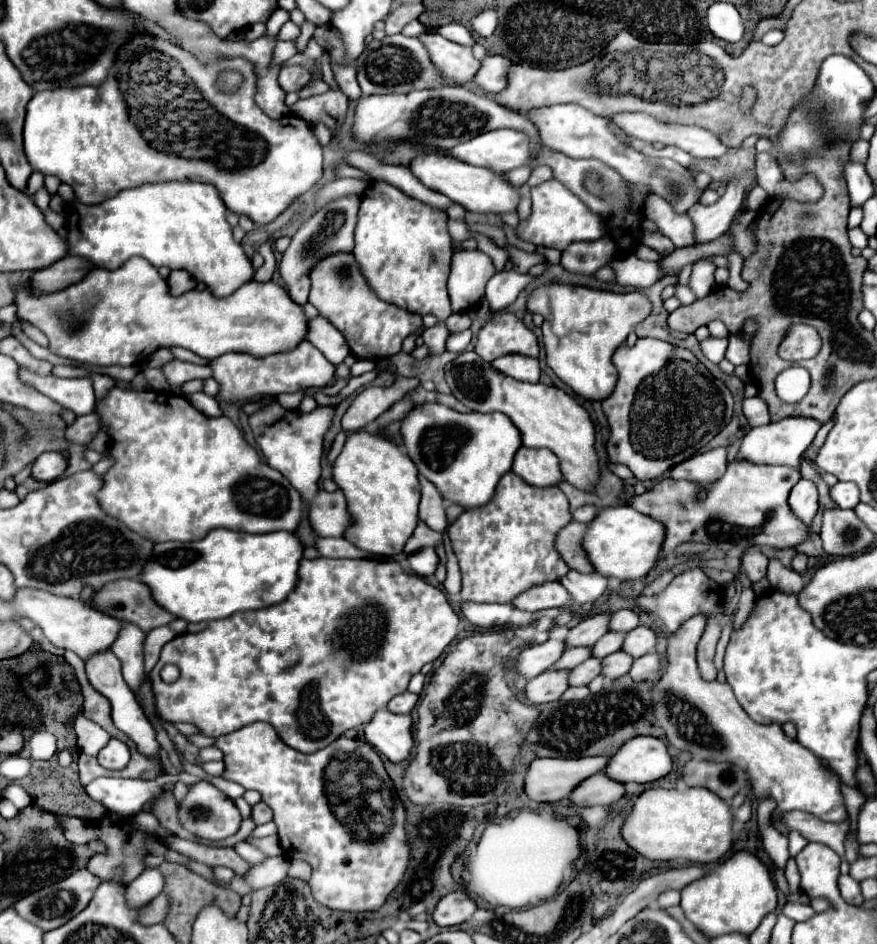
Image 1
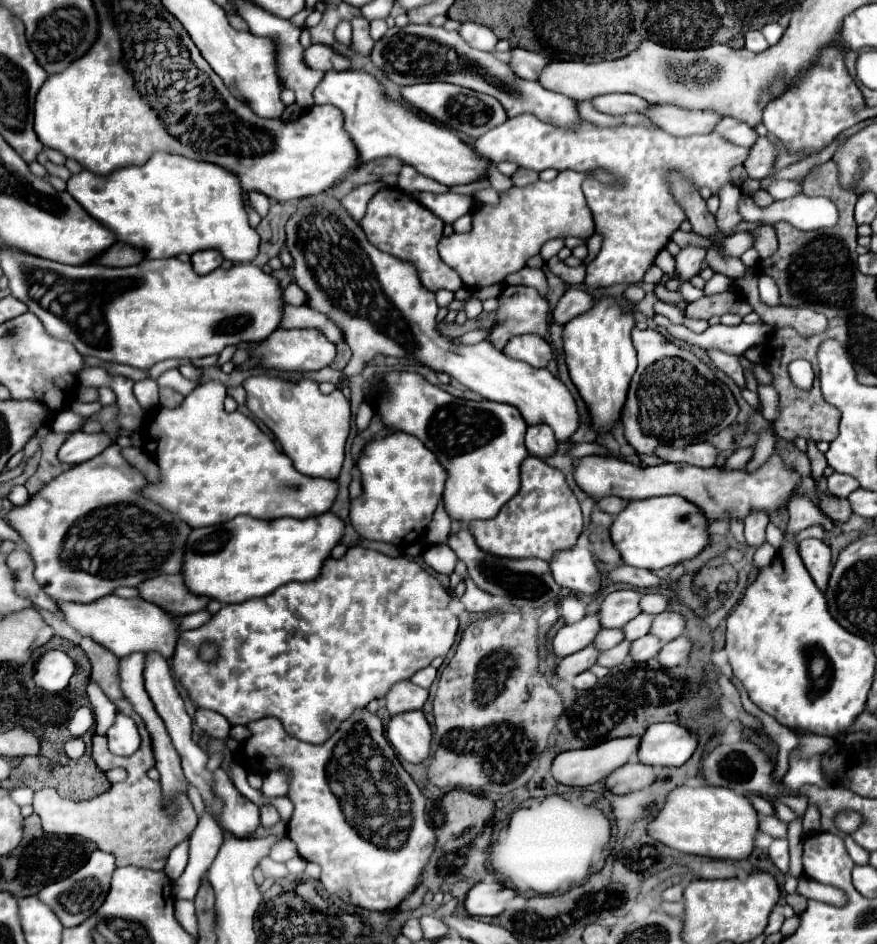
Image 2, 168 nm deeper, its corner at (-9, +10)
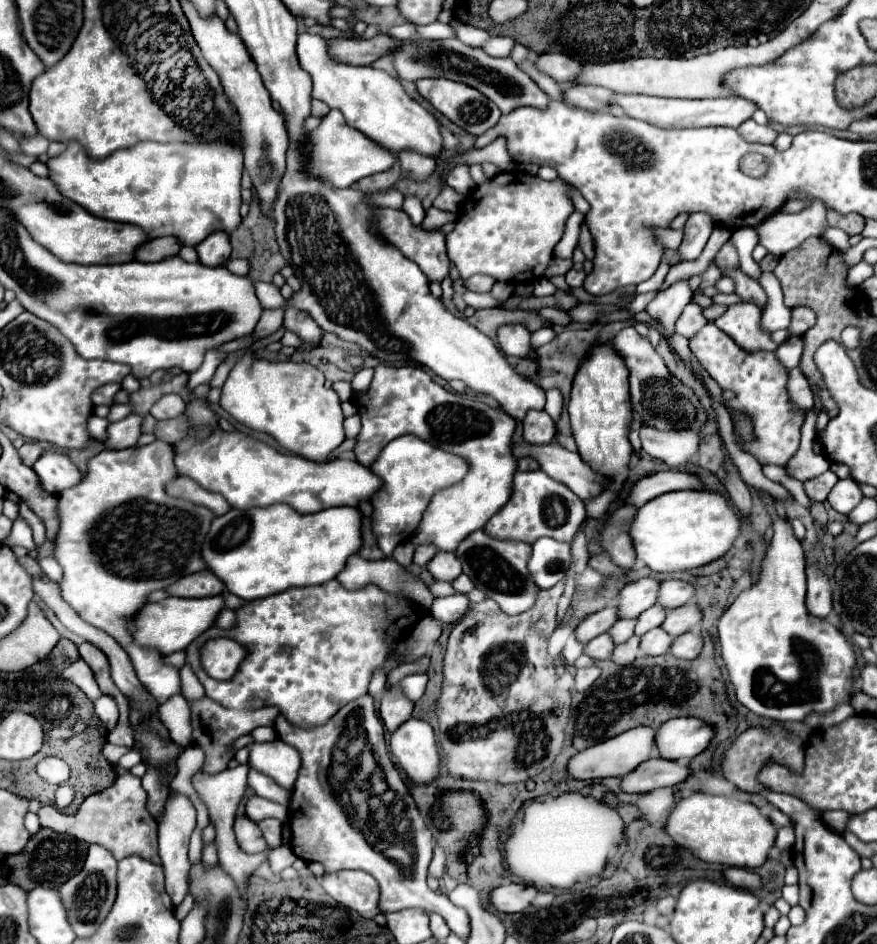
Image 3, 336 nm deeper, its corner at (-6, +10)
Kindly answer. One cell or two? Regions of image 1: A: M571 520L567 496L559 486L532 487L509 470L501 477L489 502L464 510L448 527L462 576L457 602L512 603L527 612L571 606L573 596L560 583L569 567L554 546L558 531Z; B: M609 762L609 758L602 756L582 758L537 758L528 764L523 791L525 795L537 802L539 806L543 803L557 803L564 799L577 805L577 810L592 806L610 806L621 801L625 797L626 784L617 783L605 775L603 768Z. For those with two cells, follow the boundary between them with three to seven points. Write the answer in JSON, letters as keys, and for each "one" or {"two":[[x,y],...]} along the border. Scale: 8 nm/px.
{"A":{"two":[[559,582],[543,582],[540,585],[533,586],[519,594],[511,602]]},"B":{"two":[[601,772],[595,772],[584,778],[569,793],[566,798],[567,800]]}}

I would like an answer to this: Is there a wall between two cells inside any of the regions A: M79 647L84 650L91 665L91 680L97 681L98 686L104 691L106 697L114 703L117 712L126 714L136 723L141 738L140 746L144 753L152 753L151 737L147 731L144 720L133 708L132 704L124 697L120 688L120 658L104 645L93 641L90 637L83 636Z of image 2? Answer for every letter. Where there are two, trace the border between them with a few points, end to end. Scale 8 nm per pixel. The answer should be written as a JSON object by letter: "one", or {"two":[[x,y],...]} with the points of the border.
{"A":"one"}

